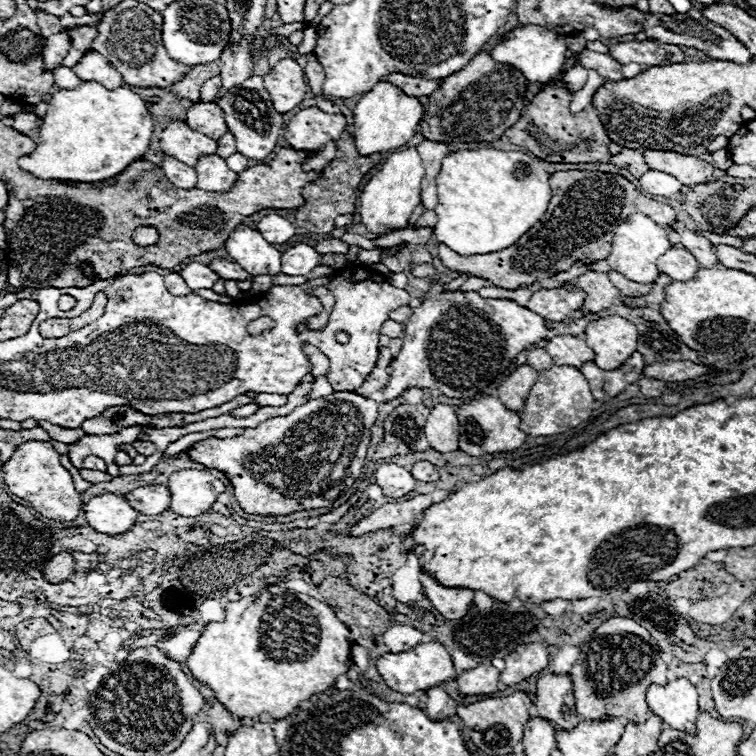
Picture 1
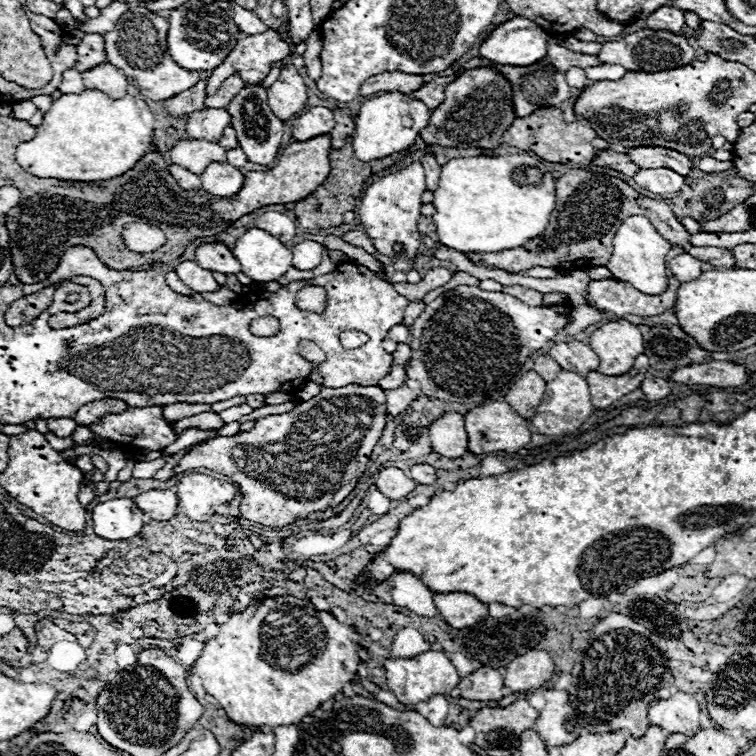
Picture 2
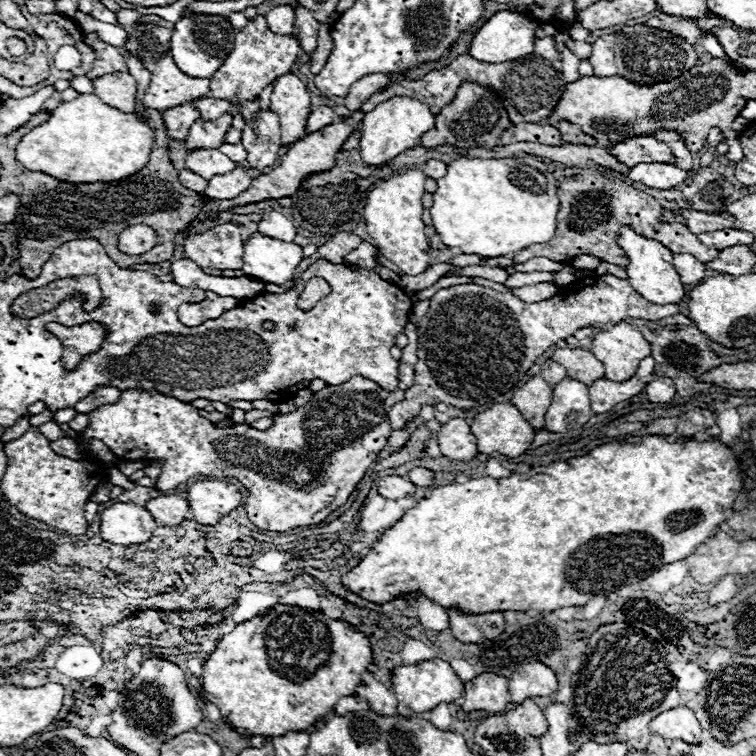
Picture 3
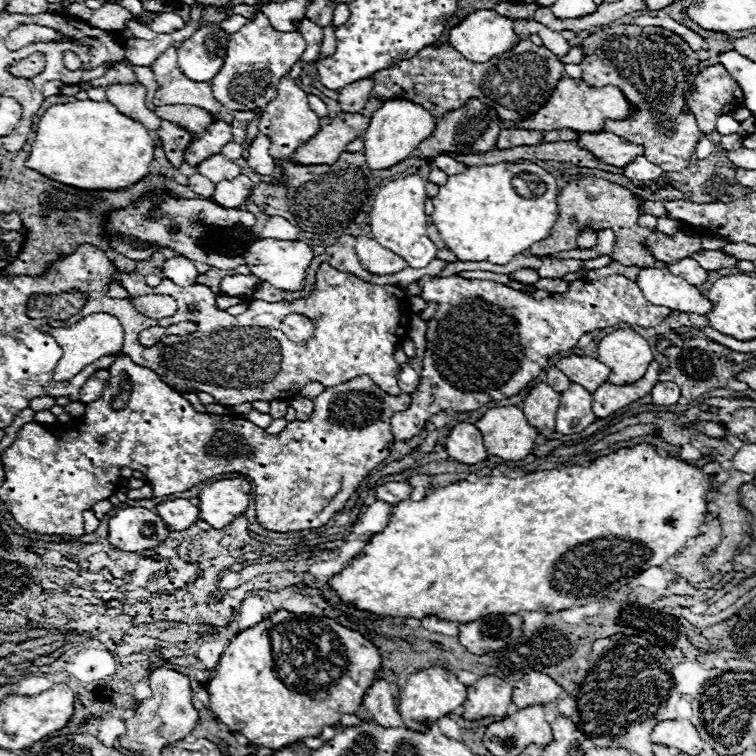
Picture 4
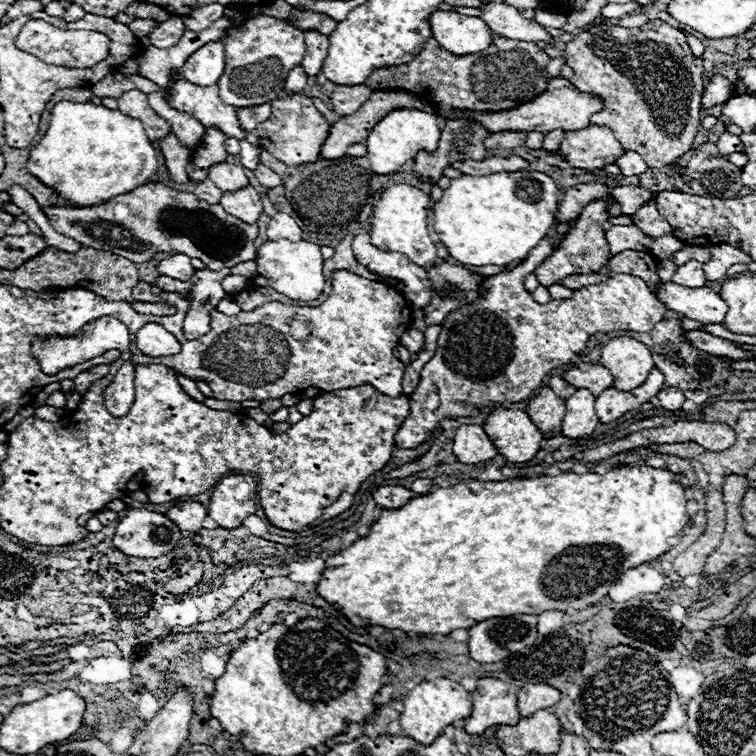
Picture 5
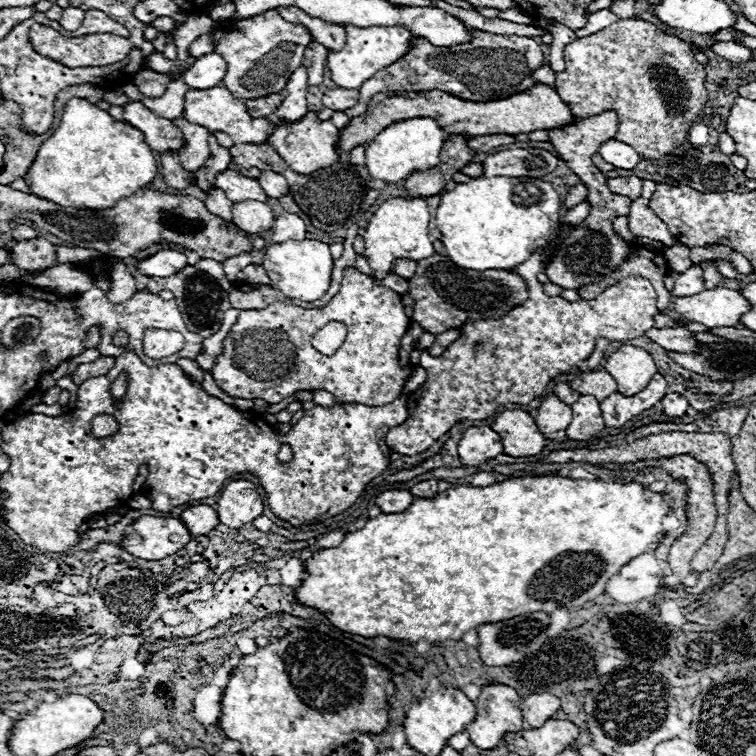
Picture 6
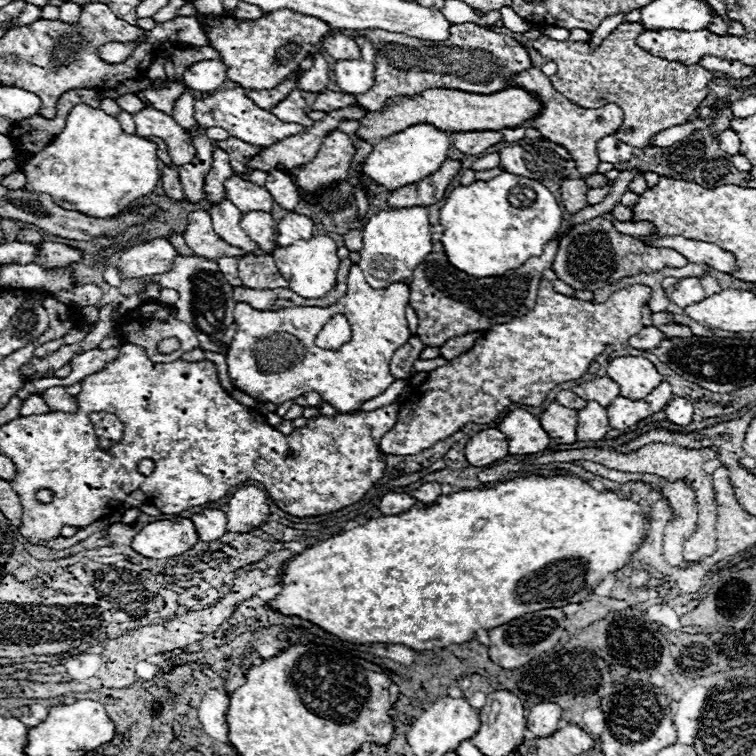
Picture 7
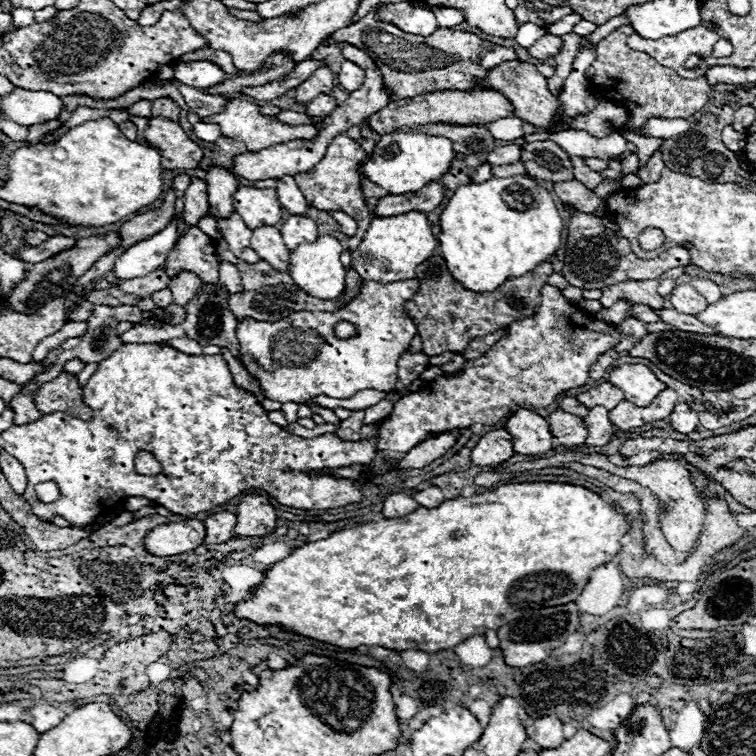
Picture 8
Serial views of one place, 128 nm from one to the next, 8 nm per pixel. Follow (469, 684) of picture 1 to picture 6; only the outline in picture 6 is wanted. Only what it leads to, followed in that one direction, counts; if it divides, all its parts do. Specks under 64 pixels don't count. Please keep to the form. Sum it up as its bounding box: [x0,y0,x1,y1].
[466,684,524,750]

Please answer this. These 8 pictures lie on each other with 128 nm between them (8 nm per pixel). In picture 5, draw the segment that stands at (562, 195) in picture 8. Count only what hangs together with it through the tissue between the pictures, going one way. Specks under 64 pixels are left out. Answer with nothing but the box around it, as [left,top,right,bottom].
[556,182,614,222]

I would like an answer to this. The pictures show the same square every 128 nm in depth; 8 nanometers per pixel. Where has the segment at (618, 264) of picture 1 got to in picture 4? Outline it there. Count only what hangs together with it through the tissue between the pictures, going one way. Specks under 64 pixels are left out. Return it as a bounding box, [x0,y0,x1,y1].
[636,268,712,314]

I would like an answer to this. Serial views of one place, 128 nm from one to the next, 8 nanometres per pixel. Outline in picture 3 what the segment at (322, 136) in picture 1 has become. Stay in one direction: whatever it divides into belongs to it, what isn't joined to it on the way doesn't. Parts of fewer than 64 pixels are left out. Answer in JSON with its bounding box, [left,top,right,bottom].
[306,106,342,134]

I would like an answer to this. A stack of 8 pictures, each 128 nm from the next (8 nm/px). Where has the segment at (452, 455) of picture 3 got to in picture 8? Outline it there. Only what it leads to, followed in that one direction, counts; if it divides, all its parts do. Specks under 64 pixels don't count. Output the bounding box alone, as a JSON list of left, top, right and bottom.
[470,428,514,466]

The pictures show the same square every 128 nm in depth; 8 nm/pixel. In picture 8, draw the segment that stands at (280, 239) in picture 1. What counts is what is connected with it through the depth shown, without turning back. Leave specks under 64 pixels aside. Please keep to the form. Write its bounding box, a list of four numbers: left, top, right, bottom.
[280,216,318,250]

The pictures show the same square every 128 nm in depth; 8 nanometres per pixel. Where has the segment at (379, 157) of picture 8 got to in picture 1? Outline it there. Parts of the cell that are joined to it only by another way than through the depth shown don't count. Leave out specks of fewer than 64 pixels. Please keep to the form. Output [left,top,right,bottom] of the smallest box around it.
[354,80,424,156]

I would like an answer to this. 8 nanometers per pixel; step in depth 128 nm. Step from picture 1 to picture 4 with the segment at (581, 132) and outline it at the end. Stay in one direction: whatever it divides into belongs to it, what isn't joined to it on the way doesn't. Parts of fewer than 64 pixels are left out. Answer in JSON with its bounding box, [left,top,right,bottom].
[496,128,544,148]

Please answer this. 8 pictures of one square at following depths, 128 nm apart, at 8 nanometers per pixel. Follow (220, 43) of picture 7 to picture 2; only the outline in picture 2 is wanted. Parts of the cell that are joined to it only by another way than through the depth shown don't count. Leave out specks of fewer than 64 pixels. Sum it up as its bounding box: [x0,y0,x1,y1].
[206,30,290,96]

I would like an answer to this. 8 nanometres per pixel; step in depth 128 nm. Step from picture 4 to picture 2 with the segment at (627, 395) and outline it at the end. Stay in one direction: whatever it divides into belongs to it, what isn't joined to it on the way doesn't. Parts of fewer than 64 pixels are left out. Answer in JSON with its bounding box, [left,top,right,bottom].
[586,354,648,408]

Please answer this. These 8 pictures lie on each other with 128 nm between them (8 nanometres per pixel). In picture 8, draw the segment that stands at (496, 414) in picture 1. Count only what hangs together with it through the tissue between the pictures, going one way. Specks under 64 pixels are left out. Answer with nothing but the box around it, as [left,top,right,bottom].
[504,408,554,454]

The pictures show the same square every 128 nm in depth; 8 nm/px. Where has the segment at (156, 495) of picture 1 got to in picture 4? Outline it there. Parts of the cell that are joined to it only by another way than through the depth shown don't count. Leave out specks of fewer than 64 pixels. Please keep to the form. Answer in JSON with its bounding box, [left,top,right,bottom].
[156,498,200,530]

